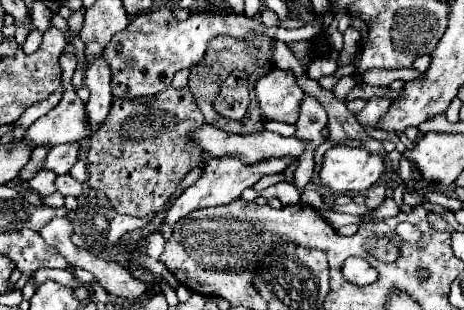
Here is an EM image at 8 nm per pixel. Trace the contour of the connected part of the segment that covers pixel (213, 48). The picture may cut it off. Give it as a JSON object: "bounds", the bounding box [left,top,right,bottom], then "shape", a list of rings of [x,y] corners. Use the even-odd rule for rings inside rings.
{"bounds":[188,35,275,133],"shape":[[[221,35],[221,37],[213,37],[209,41],[209,47],[207,47],[207,53],[205,53],[205,61],[201,61],[199,65],[193,67],[190,72],[188,85],[190,87],[193,97],[195,97],[195,103],[199,105],[203,117],[205,117],[205,123],[209,125],[215,125],[227,133],[261,133],[263,131],[263,125],[267,123],[267,119],[261,115],[261,107],[249,107],[249,113],[239,119],[239,121],[233,121],[233,119],[227,119],[227,117],[221,117],[215,107],[213,107],[213,101],[219,93],[219,87],[221,83],[227,79],[227,75],[231,75],[233,71],[245,71],[247,77],[255,83],[261,75],[267,75],[275,65],[269,63],[269,43],[273,43],[273,39],[269,37],[251,37],[251,39],[235,39],[235,37],[227,37],[227,35]]]}

